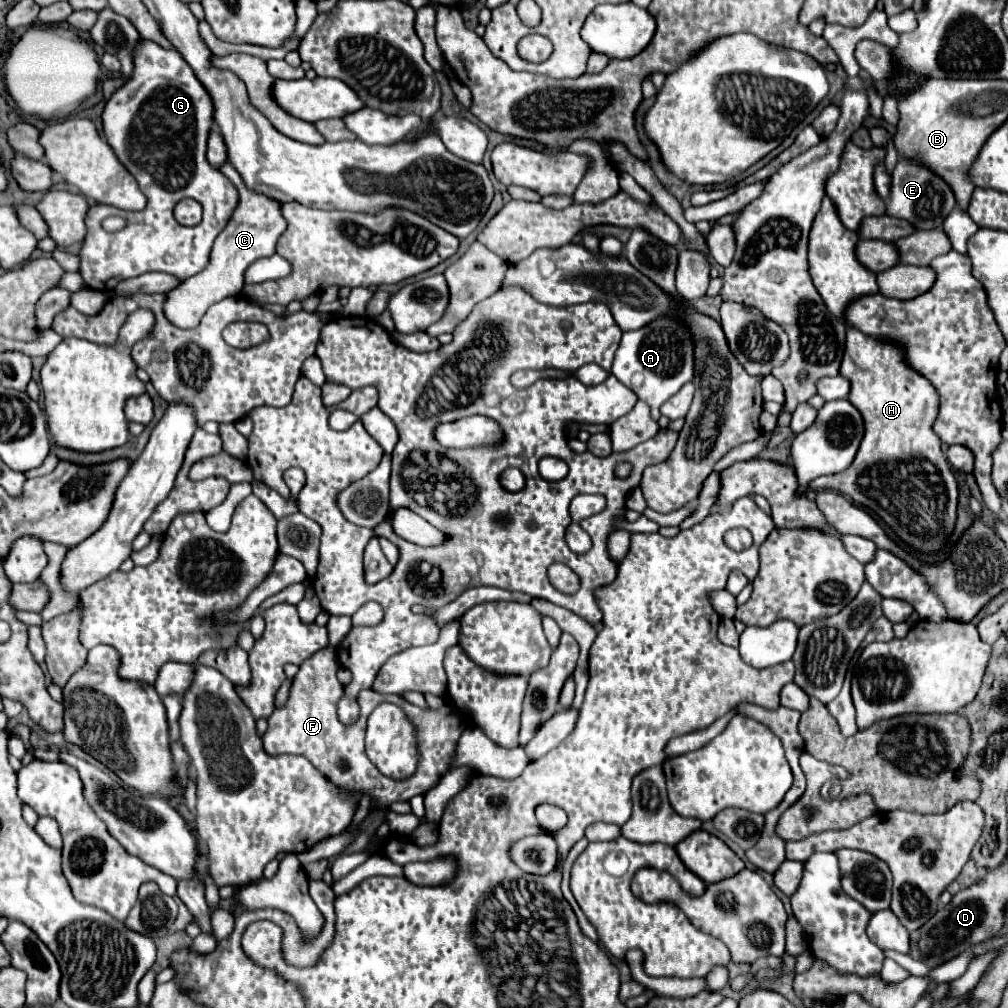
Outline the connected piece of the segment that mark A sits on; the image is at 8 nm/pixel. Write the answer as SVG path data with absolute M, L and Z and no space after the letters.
M665 314L649 326L633 332L623 332L623 340L615 354L611 370L625 386L651 406L651 416L659 420L660 408L683 384L693 378L693 338L685 322L675 314Z

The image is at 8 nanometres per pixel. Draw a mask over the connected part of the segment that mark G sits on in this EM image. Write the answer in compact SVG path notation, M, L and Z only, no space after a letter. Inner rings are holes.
M141 40L137 46L137 52L133 56L133 78L121 86L107 102L103 112L103 132L117 154L119 162L137 178L143 194L147 196L147 208L145 210L131 212L117 209L113 206L97 204L90 207L85 219L87 236L83 242L83 248L79 252L81 256L81 276L85 284L93 290L107 292L115 288L117 282L123 282L125 278L135 278L145 272L157 270L167 272L177 278L189 278L203 270L209 262L211 246L217 234L225 228L229 222L233 208L237 206L237 188L231 184L229 178L225 178L219 170L213 170L205 158L207 150L207 138L213 124L213 102L209 98L209 92L197 76L193 74L191 66L181 58L177 50L163 50L151 40ZM181 198L193 198L203 206L203 220L193 226L181 226L173 218L173 208ZM109 216L123 216L127 220L127 226L119 232L105 232L102 222Z

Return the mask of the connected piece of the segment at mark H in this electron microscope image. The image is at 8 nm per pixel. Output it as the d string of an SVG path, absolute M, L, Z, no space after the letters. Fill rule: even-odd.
M849 326L847 328L847 344L845 344L845 356L841 362L841 376L849 378L851 392L849 402L863 414L865 420L865 436L861 440L857 458L853 460L853 466L849 470L843 470L841 474L821 476L809 484L811 490L823 488L823 490L837 490L845 496L849 496L853 502L867 506L877 516L881 516L895 532L897 536L921 552L937 552L945 546L947 538L953 532L955 526L955 510L957 510L957 482L953 476L953 470L947 462L947 456L941 452L941 440L937 434L933 434L933 422L937 418L939 410L939 394L927 382L917 370L913 370L905 360L905 350L901 344L879 340L867 334L861 334L861 330ZM911 458L925 458L935 466L879 466L887 462L903 462Z

